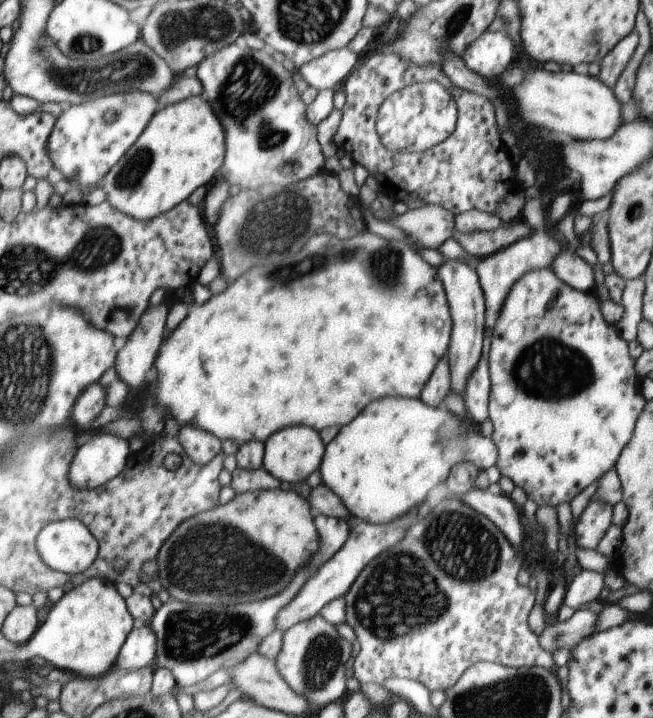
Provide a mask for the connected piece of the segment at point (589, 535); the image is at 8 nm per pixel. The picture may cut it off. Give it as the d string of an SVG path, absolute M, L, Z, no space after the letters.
M589 500L574 524L575 543L579 548L593 550L612 523L612 507L599 500Z

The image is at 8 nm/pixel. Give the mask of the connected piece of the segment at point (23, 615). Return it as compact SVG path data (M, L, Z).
M17 605L2 628L3 634L15 644L27 644L41 625L38 608L30 605Z

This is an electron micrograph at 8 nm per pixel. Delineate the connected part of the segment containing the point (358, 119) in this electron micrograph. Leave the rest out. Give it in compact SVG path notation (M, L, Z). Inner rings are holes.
M388 48L369 56L345 79L345 102L333 144L375 178L379 196L386 202L401 201L407 210L435 205L453 216L468 210L497 214L497 204L511 192L513 164L495 130L493 104L487 98L479 98L476 93L454 85L435 64L415 66L401 60ZM427 81L437 82L456 100L456 128L447 139L425 152L393 152L393 149L385 148L377 132L377 112L381 103L393 92Z

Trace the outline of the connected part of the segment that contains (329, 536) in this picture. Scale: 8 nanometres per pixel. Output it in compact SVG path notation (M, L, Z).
M318 513L313 520L316 522L317 536L320 537L321 544L317 552L307 560L307 566L297 570L291 582L281 592L269 598L263 598L259 602L254 600L247 604L233 604L227 608L193 604L173 598L163 603L149 622L157 634L155 666L171 670L178 686L193 686L193 684L199 684L201 680L207 680L216 670L232 668L255 653L263 637L275 630L277 612L293 600L293 596L303 586L306 578L313 571L317 571L319 566L328 562L329 558L347 542L348 535L351 534L346 519Z

